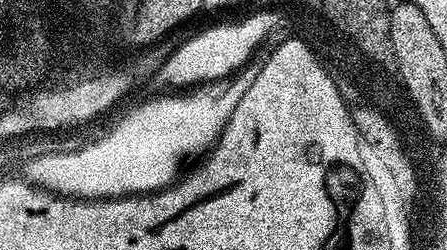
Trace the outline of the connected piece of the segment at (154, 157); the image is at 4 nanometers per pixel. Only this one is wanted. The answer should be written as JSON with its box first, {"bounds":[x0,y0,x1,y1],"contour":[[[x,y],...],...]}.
{"bounds":[27,61,259,199],"contour":[[[248,61],[226,79],[196,86],[186,93],[172,94],[175,95],[172,99],[148,98],[128,111],[129,118],[118,132],[107,139],[100,136],[103,143],[79,151],[79,155],[55,155],[55,159],[31,163],[31,178],[27,183],[76,199],[114,199],[136,193],[154,193],[180,174],[183,159],[190,155],[202,156],[214,144],[233,109],[237,109],[237,101],[245,97],[249,85],[253,85],[259,76],[259,69],[258,62]]]}

